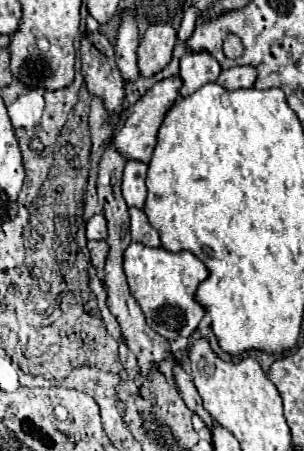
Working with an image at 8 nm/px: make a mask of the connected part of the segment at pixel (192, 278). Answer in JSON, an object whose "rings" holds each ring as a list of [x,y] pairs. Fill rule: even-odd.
{"rings":[[[132,242],[124,250],[124,274],[128,278],[130,292],[142,308],[146,322],[152,330],[168,340],[178,336],[190,336],[204,316],[204,308],[194,300],[198,284],[208,276],[206,266],[192,252],[172,254],[164,248],[150,248]]]}

